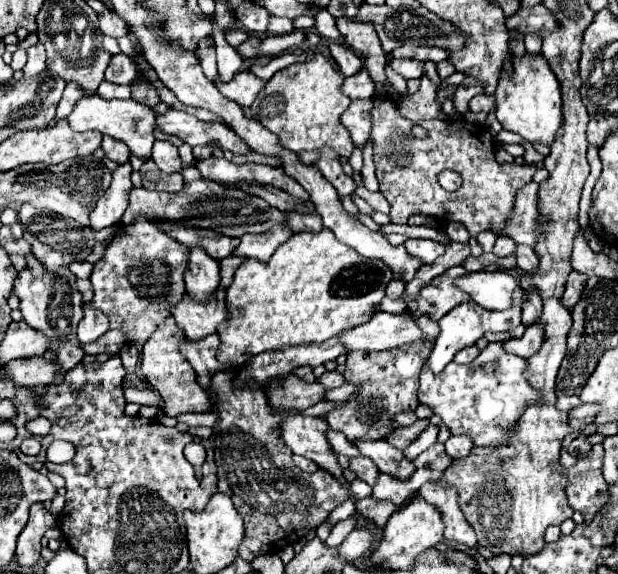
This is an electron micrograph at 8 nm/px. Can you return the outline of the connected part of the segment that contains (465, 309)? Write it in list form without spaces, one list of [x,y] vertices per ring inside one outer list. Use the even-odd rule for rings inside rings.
[[[517,285],[511,297],[511,307],[505,311],[487,311],[479,305],[475,305],[473,301],[463,301],[459,303],[455,309],[451,309],[451,313],[447,313],[441,321],[439,321],[439,329],[443,329],[435,343],[433,343],[433,351],[427,359],[427,365],[433,373],[441,373],[445,369],[447,363],[453,361],[453,355],[469,345],[475,345],[477,339],[481,339],[487,331],[511,331],[517,325],[521,325],[521,303],[523,303],[523,289]]]

